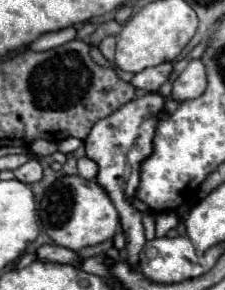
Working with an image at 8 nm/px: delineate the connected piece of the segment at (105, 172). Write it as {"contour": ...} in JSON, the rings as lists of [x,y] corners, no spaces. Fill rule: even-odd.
{"contour":[[[147,93],[141,99],[133,99],[125,103],[117,113],[111,113],[109,117],[97,121],[93,125],[89,137],[85,139],[85,151],[87,157],[97,161],[99,175],[97,183],[109,193],[113,205],[117,207],[121,215],[121,227],[125,231],[125,251],[127,251],[127,263],[131,269],[137,269],[139,263],[139,251],[145,245],[145,233],[141,225],[141,213],[131,207],[131,199],[135,195],[135,189],[139,185],[139,165],[149,157],[153,149],[153,135],[157,125],[157,113],[163,109],[165,99],[157,93]]]}

